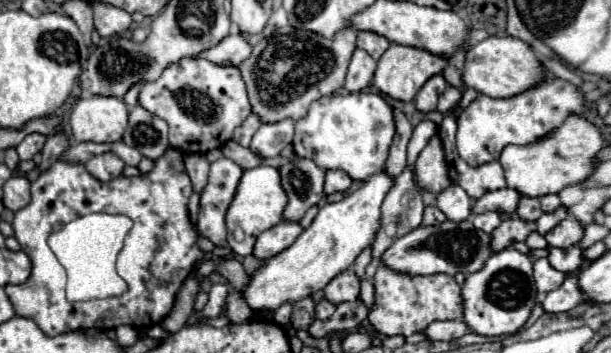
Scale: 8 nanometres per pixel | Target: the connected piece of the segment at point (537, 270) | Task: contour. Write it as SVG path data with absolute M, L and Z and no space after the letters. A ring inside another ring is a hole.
M540 258L534 262L534 280L536 280L538 292L546 294L550 290L556 290L564 282L564 278L566 278L566 274L554 270L546 258Z

